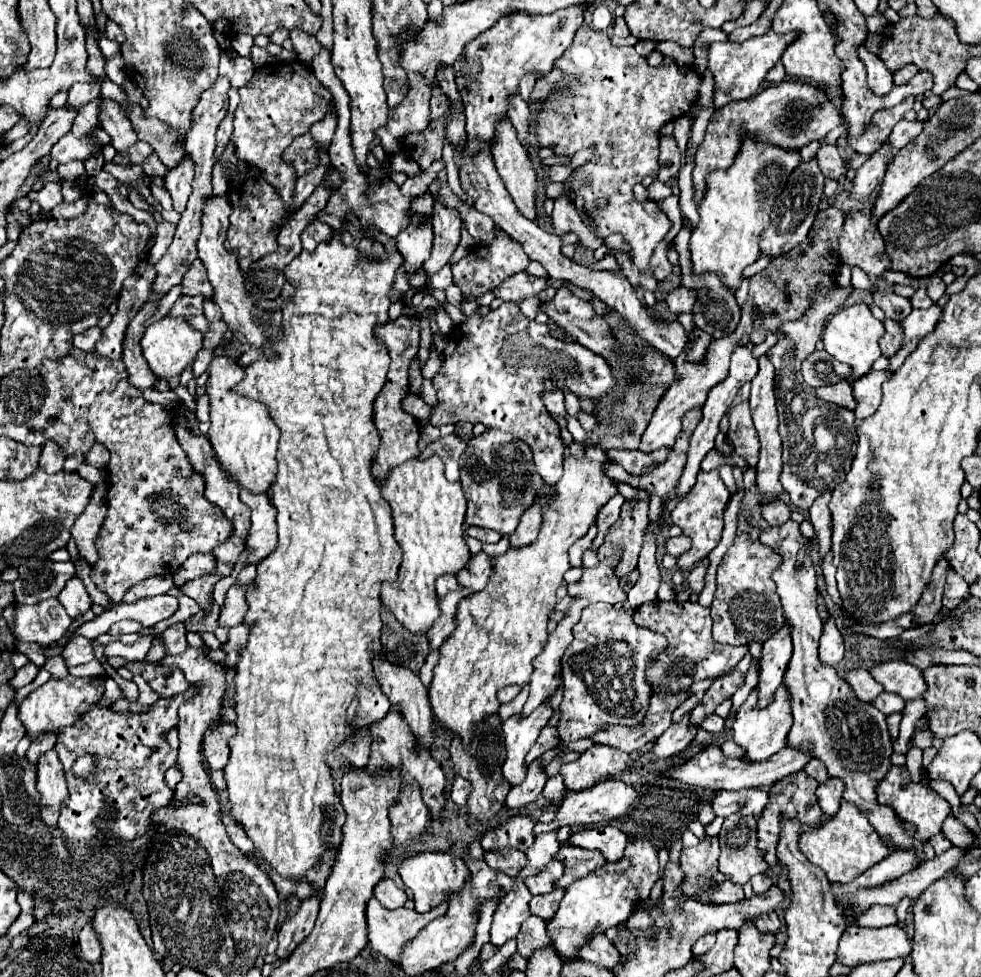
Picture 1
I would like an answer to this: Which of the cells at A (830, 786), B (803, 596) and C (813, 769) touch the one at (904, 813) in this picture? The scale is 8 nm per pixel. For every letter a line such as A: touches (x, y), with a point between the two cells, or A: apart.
A: apart
B: touches (893, 810)
C: apart

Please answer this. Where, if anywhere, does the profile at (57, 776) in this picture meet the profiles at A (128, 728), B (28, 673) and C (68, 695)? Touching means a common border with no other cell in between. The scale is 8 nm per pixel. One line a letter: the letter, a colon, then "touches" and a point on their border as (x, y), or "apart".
A: touches (65, 781)
B: apart
C: apart

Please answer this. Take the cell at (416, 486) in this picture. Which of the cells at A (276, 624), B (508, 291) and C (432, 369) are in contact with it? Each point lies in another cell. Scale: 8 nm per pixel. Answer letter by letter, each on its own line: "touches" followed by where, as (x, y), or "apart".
A: touches (397, 543)
B: apart
C: apart

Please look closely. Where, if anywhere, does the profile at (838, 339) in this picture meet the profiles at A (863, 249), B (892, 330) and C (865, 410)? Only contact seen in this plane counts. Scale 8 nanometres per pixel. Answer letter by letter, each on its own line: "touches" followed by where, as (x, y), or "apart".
A: apart
B: touches (880, 339)
C: touches (862, 375)

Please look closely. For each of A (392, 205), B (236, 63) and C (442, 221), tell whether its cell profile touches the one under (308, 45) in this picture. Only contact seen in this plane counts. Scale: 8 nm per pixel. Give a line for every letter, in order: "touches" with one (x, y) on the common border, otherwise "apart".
A: touches (316, 55)
B: apart
C: apart

